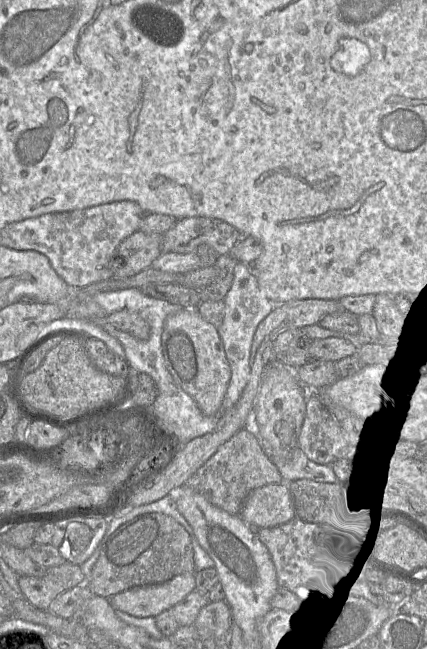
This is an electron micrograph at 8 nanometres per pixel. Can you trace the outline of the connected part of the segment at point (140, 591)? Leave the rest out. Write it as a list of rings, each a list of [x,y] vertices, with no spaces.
[[[184,573],[159,584],[133,587],[112,596],[109,601],[113,608],[129,615],[139,618],[156,617],[194,590],[195,573]]]

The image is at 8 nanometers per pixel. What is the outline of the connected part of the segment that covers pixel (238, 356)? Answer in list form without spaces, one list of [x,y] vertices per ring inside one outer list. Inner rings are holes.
[[[238,261],[234,267],[231,288],[224,298],[223,322],[219,327],[216,327],[231,368],[231,379],[222,402],[222,411],[230,409],[237,403],[248,384],[251,373],[250,355],[254,334],[260,322],[274,308],[275,305],[260,290],[252,265]]]

